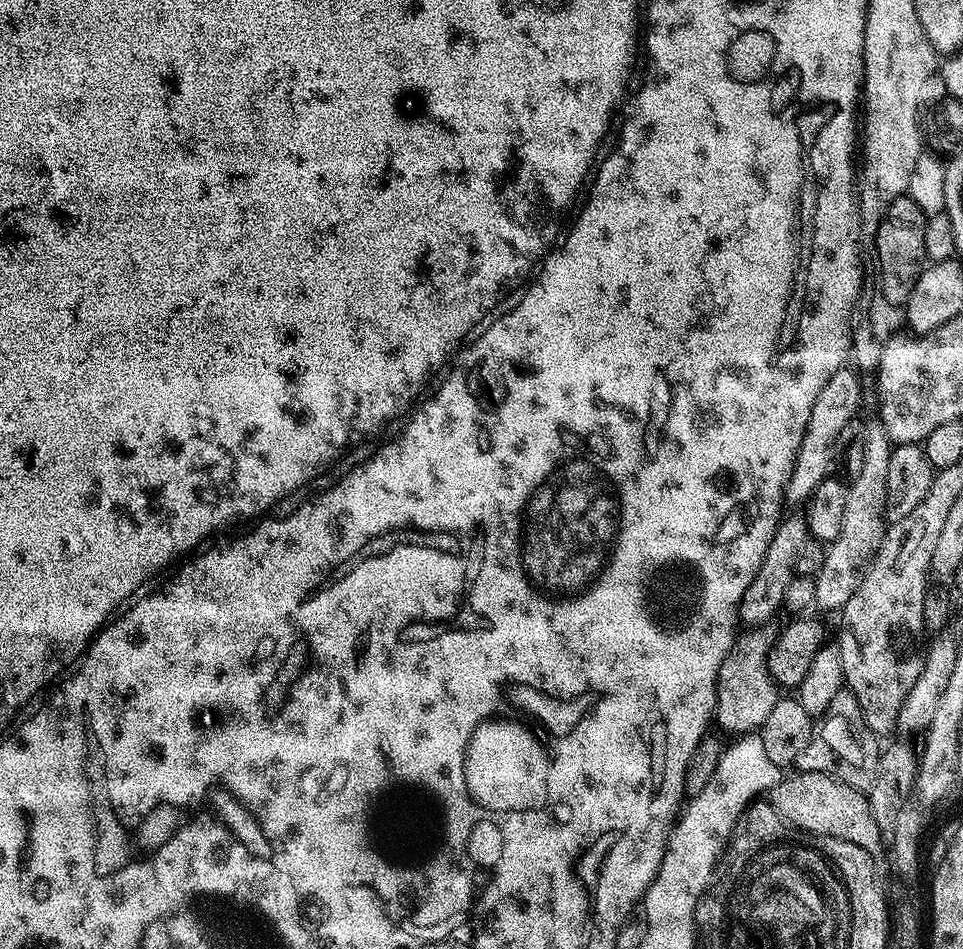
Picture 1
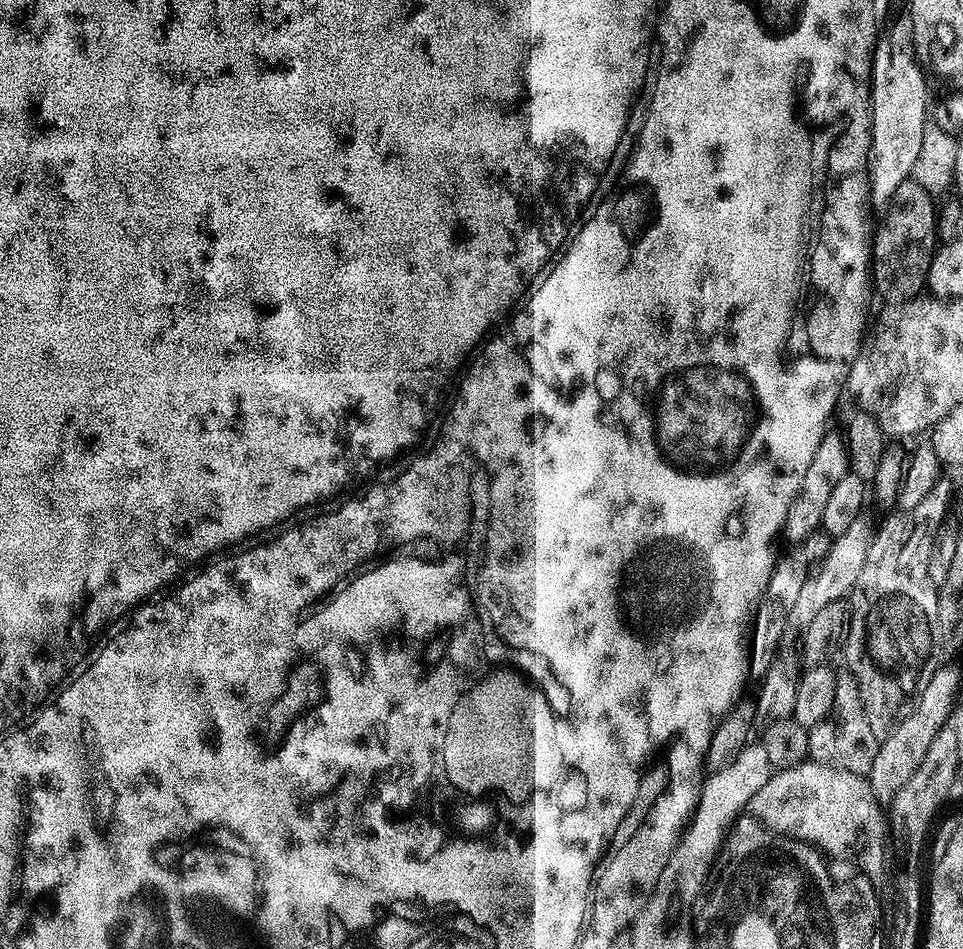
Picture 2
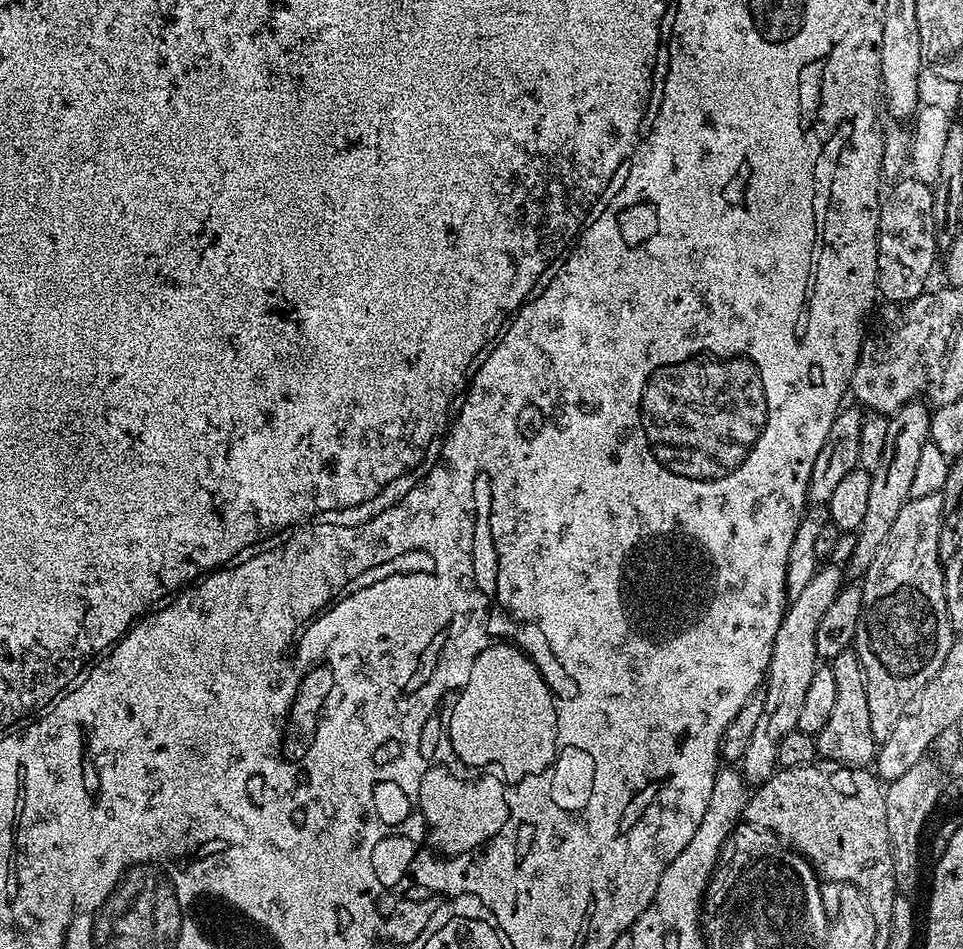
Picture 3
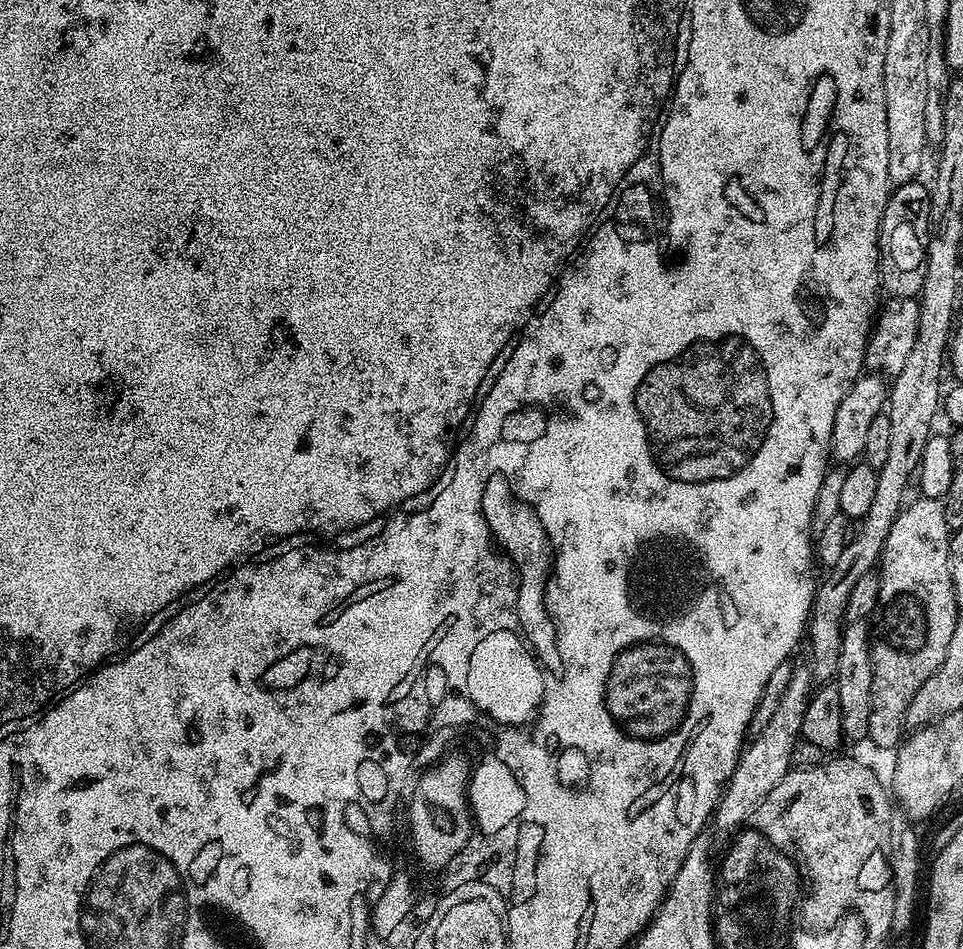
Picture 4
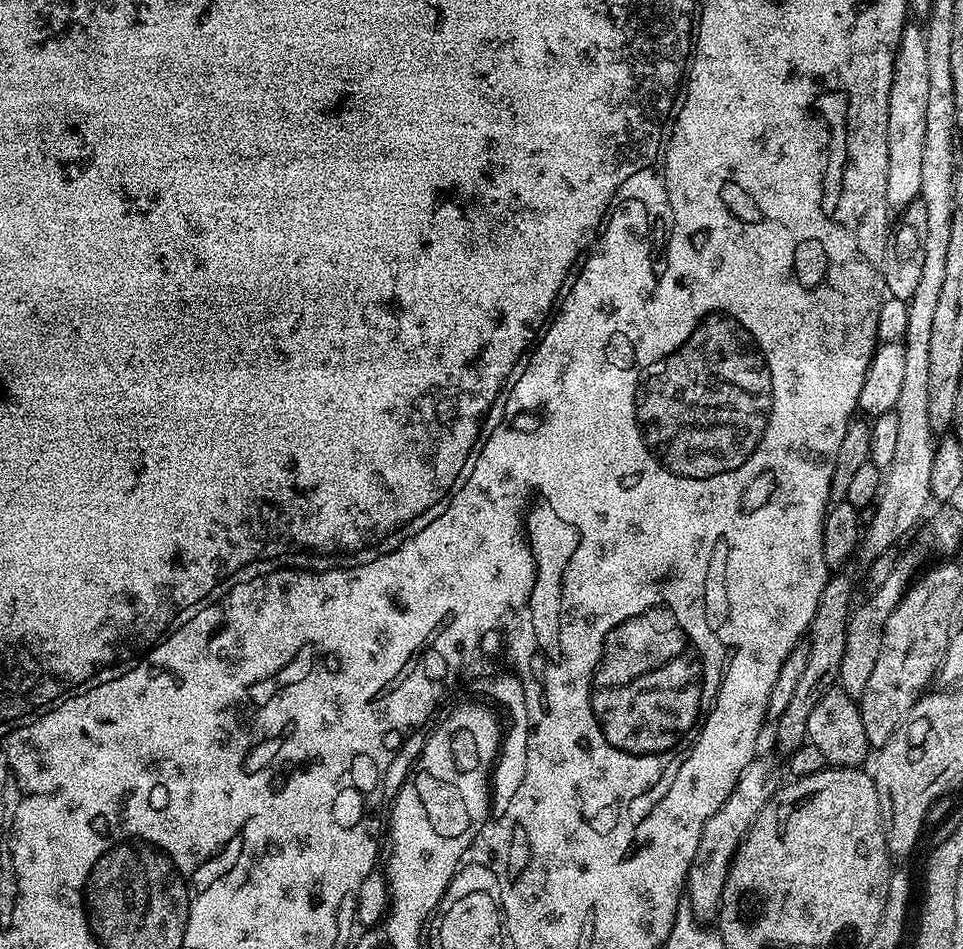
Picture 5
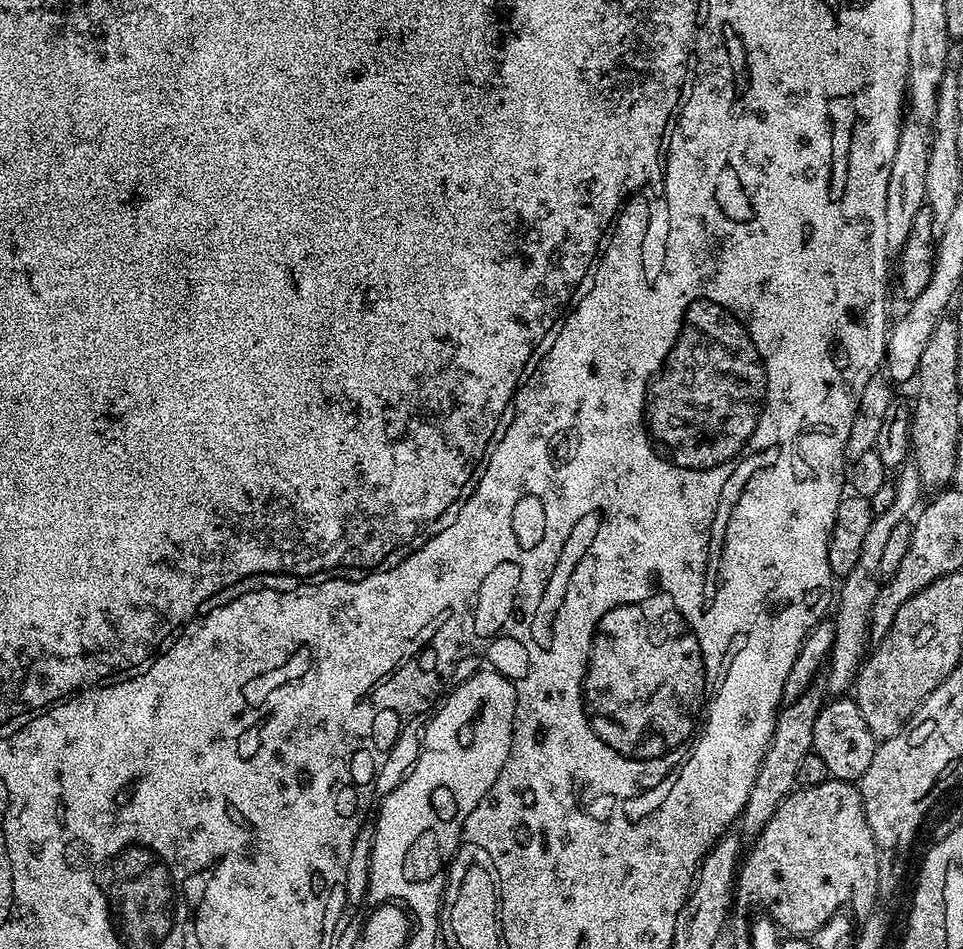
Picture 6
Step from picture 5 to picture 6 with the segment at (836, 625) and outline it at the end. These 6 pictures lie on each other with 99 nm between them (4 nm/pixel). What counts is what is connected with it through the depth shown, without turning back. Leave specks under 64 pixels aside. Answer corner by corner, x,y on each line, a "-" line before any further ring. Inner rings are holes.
818,674
812,679
812,684
804,691
802,698
798,698
798,702
784,704
780,711
777,712
776,729
766,746
766,754
762,754
762,762
758,766
758,774
754,778
754,786
750,786
750,798
746,798
746,806
740,812
738,824
739,827
744,827
745,833
743,832
743,835
745,837
747,837
746,835
748,835
748,838
759,836
761,830
766,826
766,822
770,822
770,818
774,818
774,810
778,810
778,806
782,806
784,799
797,787
798,762
802,762
802,758
806,758
806,754
812,751
814,722
818,718
820,711
824,709
825,702
826,680
823,675

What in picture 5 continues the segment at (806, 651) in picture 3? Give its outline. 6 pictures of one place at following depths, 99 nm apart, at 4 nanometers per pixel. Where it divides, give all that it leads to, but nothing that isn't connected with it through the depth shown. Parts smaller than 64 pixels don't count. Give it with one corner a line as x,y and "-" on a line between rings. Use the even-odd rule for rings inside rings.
763,758
751,760
746,770
742,770
734,790
730,790
726,802
722,802
722,806
718,806
718,810
708,819
706,826
702,826
698,850
694,850
694,862
688,871
686,885
686,904
692,909
697,920
709,922
708,920
717,919
722,890
726,886
726,878
736,850
746,838
754,818
758,818
762,806
766,806
766,802
772,797
773,791
771,766

